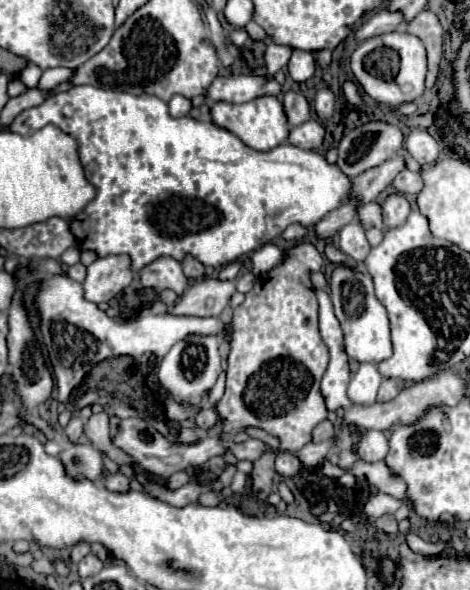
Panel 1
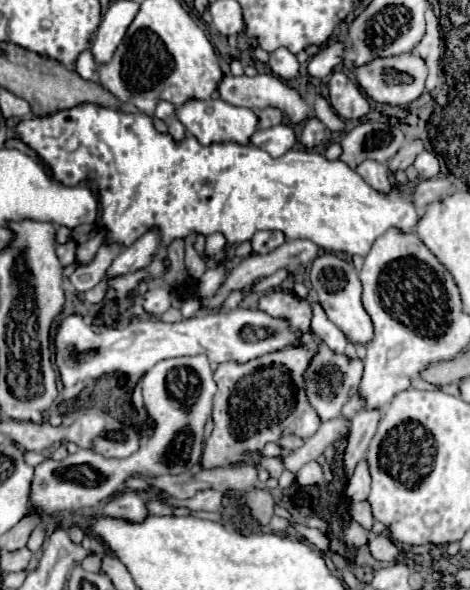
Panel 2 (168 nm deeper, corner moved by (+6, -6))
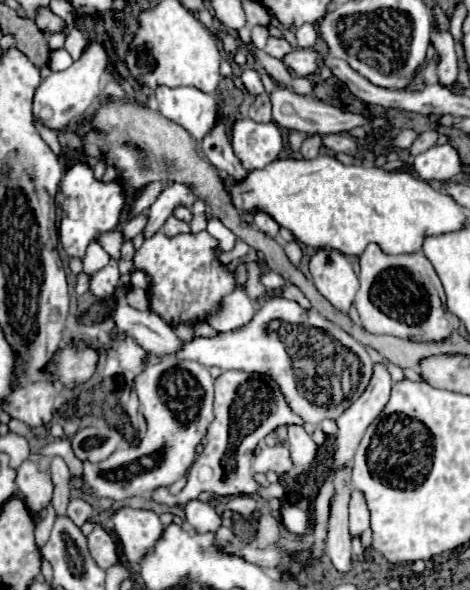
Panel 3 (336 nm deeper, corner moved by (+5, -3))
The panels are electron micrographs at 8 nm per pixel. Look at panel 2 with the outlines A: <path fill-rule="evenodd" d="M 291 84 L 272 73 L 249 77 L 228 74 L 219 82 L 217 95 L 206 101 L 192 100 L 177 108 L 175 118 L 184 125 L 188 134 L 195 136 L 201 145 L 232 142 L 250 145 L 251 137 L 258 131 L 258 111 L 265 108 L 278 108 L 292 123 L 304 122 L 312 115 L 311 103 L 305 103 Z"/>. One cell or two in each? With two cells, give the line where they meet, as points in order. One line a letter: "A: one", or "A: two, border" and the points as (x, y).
A: two, border (216, 97), (235, 106), (248, 107), (256, 113)

